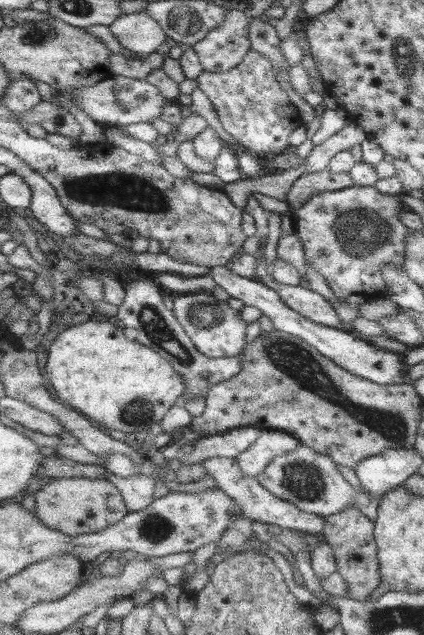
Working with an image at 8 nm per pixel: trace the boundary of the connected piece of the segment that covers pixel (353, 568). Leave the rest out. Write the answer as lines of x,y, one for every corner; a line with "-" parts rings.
348,507
339,513
328,515
325,519
321,534
323,540
332,547
337,564
336,571
348,582
348,597
357,601
370,598
381,583
378,547
373,535
374,522
368,520
356,507

